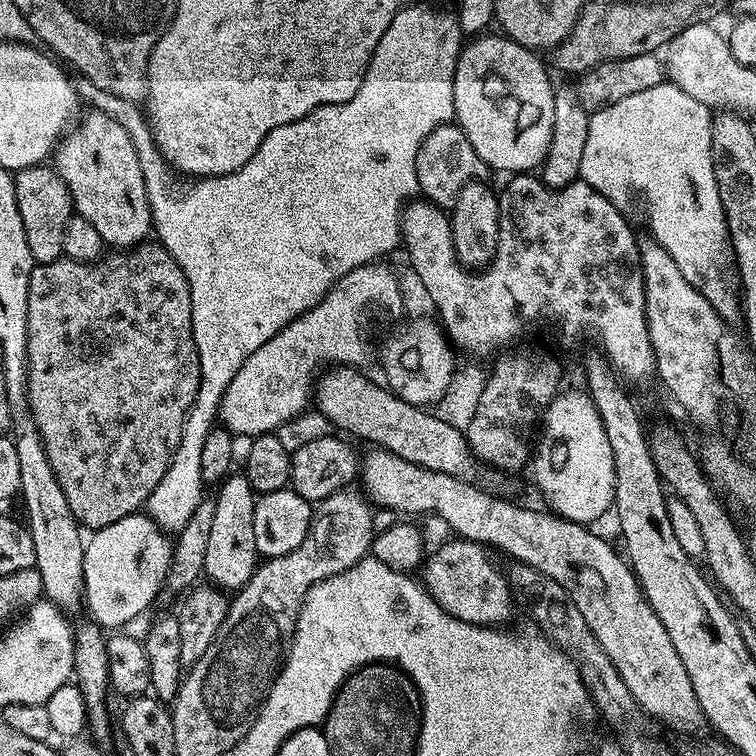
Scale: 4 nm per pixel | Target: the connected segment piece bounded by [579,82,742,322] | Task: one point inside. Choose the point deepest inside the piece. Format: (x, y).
(664, 137)

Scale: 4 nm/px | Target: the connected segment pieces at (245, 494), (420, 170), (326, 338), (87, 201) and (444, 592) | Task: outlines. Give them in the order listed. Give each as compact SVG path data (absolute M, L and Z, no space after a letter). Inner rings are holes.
M242 474L229 475L219 485L218 491L220 493L215 493L214 496L214 523L206 546L204 576L218 589L238 590L256 573L258 567L258 553L254 542L254 506L258 496Z
M456 122L439 124L422 142L416 159L416 173L418 174L418 186L423 199L433 203L438 208L451 209L455 204L458 194L467 184L479 181L480 176L486 172L483 161L467 140L466 134Z
M384 262L363 264L361 268L350 270L337 284L333 284L330 291L319 300L309 312L303 312L296 320L288 323L288 326L270 342L262 342L246 362L242 362L242 370L234 374L230 380L230 386L226 386L226 394L222 394L218 420L223 427L232 433L233 437L267 436L275 433L291 416L296 416L304 407L309 407L310 397L314 392L314 381L322 366L347 366L349 368L363 369L368 359L373 359L374 344L368 341L368 327L372 319L379 312L389 312L396 316L404 308L404 292L400 289L400 280L392 268L387 268Z
M88 110L79 117L75 127L56 145L54 167L66 184L75 215L97 228L105 245L131 250L149 239L153 231L150 202L142 166L138 166L138 154L134 154L134 142L106 112Z
M452 538L449 544L442 545L437 552L431 552L427 553L422 564L422 571L424 570L422 583L424 589L434 598L434 602L438 602L438 606L442 606L442 610L446 610L446 614L450 614L462 622L470 622L481 626L507 625L504 623L512 616L514 593L508 587L507 575L502 571L502 568L499 568L492 561L493 553L485 545L476 544L472 540L463 538Z

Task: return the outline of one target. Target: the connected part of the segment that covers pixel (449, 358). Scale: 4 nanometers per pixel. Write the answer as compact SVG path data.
M435 319L432 320L412 320L402 325L400 332L394 333L378 348L378 360L380 356L387 387L396 396L406 398L417 406L433 406L439 402L447 394L452 376L458 369L457 353L444 328Z

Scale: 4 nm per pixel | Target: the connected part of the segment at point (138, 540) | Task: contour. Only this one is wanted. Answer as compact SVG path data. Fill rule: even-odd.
M137 514L118 518L118 522L110 522L110 526L95 529L87 537L84 546L84 603L83 607L93 621L104 630L120 630L123 624L140 616L156 600L160 587L165 587L168 571L172 565L173 541L169 533L159 528L151 515Z

